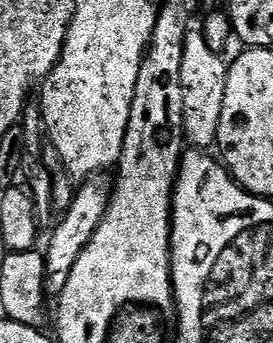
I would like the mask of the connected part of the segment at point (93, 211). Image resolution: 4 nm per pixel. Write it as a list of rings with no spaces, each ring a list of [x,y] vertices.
[[[104,172],[86,177],[80,183],[78,189],[74,191],[72,204],[62,215],[62,222],[54,230],[49,240],[49,246],[47,250],[45,249],[43,283],[46,295],[55,298],[61,294],[75,262],[78,261],[79,254],[86,248],[87,242],[94,236],[99,222],[102,221],[106,210],[109,209],[109,202],[113,195],[114,187],[114,177],[110,173]]]

